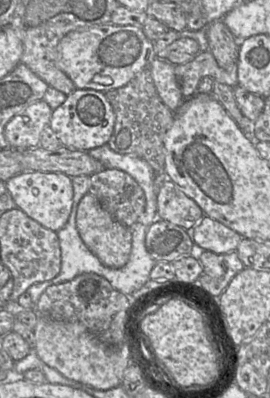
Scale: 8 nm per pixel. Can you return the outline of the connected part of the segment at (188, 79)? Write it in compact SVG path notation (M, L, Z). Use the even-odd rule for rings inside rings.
M210 51L200 52L193 60L174 68L175 76L185 99L196 95L198 84L204 77L210 77L230 87L238 85L237 64L221 68Z

